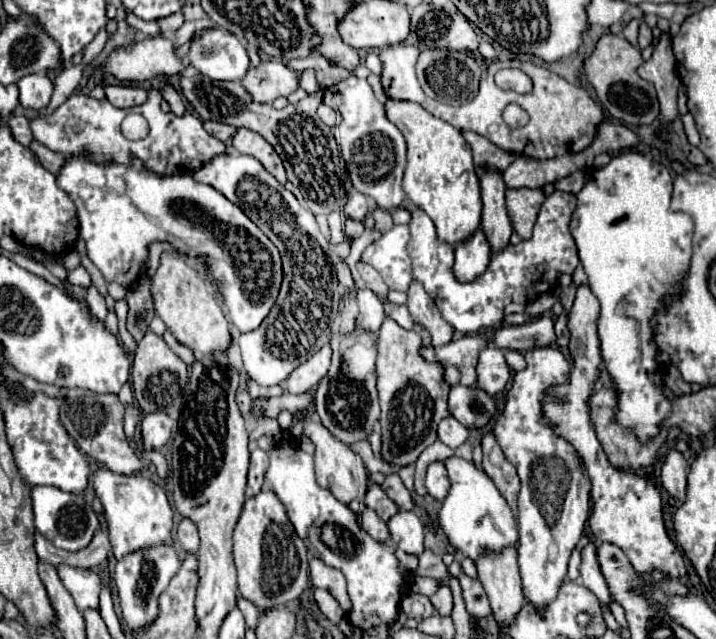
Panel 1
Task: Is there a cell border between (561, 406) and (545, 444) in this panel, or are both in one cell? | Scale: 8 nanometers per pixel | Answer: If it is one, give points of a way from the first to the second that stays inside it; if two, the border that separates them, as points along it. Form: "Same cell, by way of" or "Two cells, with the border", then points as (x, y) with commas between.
Two cells, with the border (551, 428), (540, 420), (544, 392), (550, 386), (566, 384), (572, 368)

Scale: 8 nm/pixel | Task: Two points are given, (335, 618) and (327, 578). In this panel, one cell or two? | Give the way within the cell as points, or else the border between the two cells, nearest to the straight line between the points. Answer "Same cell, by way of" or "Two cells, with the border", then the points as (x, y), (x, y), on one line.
Two cells, with the border (314, 588), (329, 591), (339, 602), (341, 609), (346, 612)

